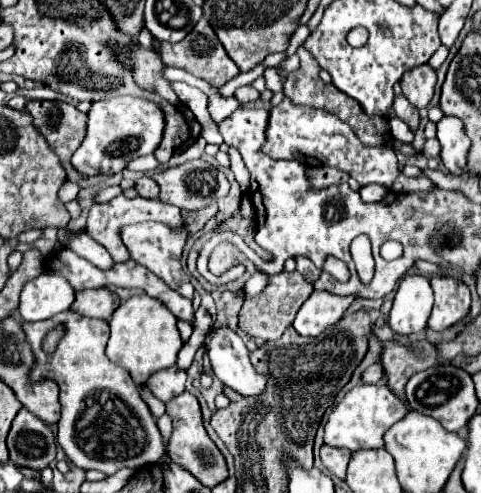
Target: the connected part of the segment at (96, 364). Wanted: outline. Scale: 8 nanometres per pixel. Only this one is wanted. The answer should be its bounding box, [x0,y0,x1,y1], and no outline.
[23,309,165,475]

